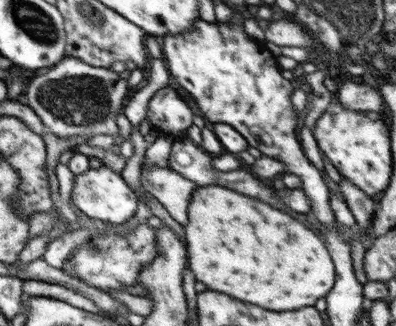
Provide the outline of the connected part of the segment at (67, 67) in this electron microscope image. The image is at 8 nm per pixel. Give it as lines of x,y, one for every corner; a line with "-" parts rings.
69,56
54,64
45,74
30,79
24,92
27,104
39,116
46,130
61,139
79,135
119,135
115,118
131,93
126,75

